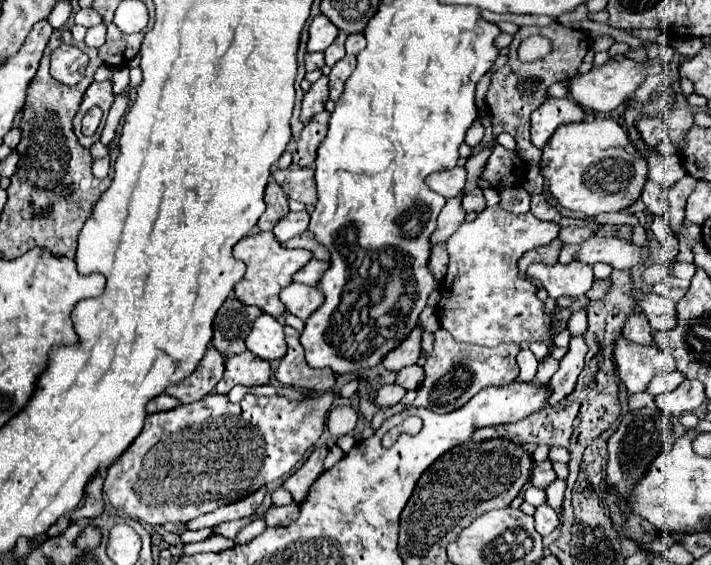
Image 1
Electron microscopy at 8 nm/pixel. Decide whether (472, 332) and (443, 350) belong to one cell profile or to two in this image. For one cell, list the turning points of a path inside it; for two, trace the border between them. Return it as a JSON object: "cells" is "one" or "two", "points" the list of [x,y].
{"cells":"two","points":[[440,327],[445,328],[457,342],[488,347],[495,347],[506,343],[520,344]]}

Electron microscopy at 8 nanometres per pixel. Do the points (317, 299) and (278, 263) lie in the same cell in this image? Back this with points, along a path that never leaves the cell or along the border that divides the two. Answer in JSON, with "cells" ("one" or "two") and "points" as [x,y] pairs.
{"cells":"two","points":[[287,311],[287,307],[284,307],[279,294],[283,288],[286,288],[293,281]]}

